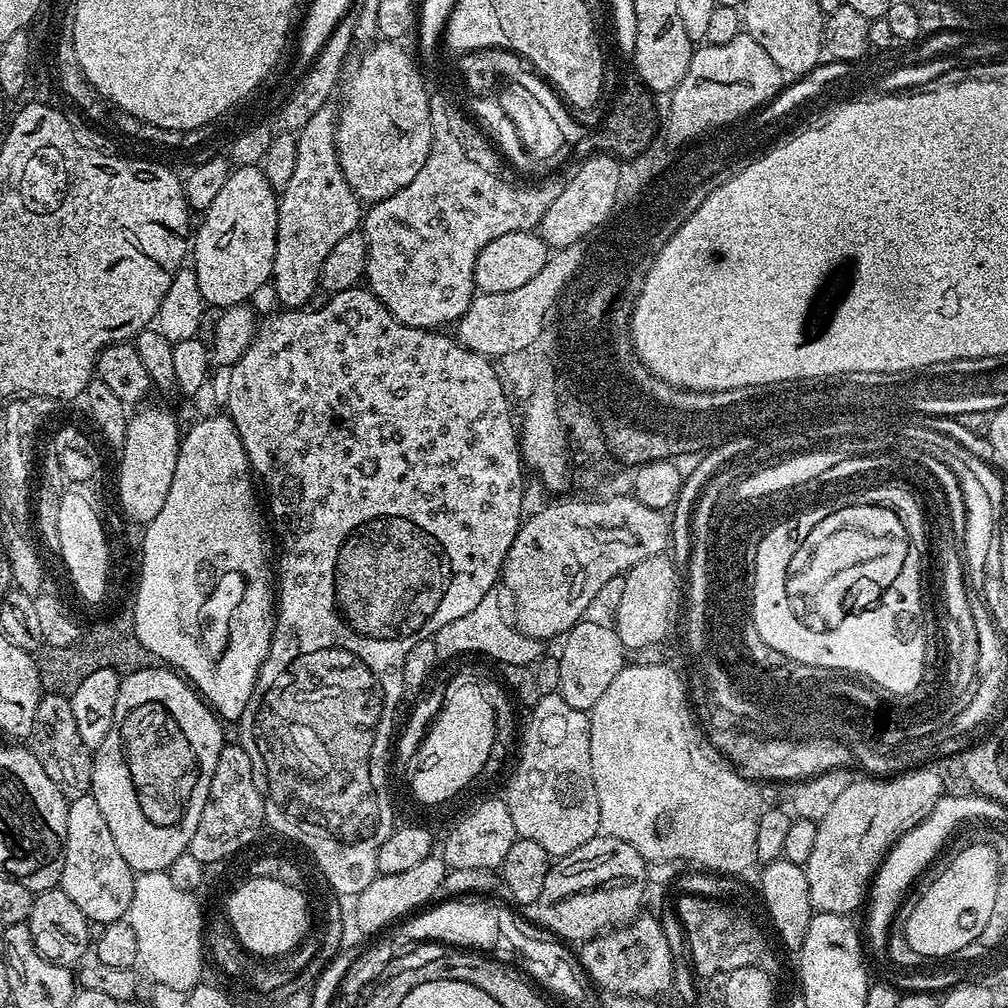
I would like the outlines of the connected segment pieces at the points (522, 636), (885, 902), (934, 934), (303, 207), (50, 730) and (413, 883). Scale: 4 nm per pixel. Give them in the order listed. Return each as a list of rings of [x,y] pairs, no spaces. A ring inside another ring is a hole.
[[[495,591],[488,592],[470,614],[462,614],[462,618],[454,618],[454,622],[446,622],[442,630],[435,634],[437,661],[452,660],[463,652],[477,652],[480,656],[489,656],[492,660],[500,660],[501,665],[513,664],[514,666],[529,667],[545,655],[546,648],[541,641],[520,631],[513,626],[506,617],[500,613],[500,600]]]
[[[955,794],[942,795],[937,804],[940,808],[935,805],[934,810],[930,810],[930,814],[921,824],[914,826],[914,830],[910,830],[897,844],[892,846],[888,857],[880,863],[880,868],[876,871],[870,885],[870,903],[867,905],[869,908],[866,944],[871,951],[873,948],[874,951],[883,953],[888,948],[888,930],[892,919],[895,918],[896,911],[900,908],[901,901],[915,885],[912,883],[915,882],[916,875],[939,854],[940,847],[947,842],[948,837],[957,831],[952,824],[960,828],[960,825],[956,823],[956,816],[960,816],[960,808],[972,808],[972,794],[964,798],[958,798]],[[871,900],[872,905],[870,905]]]
[[[991,843],[968,844],[940,873],[936,881],[920,892],[918,902],[914,905],[910,918],[906,922],[904,934],[909,946],[918,955],[942,957],[961,950],[968,943],[974,942],[982,934],[982,926],[986,926],[990,914],[994,911],[994,894],[998,894],[998,854]]]
[[[326,106],[302,126],[297,135],[298,163],[294,166],[294,175],[286,185],[286,190],[279,193],[276,213],[276,245],[274,246],[274,266],[270,288],[276,291],[283,307],[288,310],[300,310],[304,304],[320,288],[320,271],[322,262],[330,255],[330,250],[346,238],[346,234],[357,231],[362,224],[362,202],[354,194],[354,190],[346,182],[346,174],[342,174],[340,159],[336,153],[336,126],[338,112],[335,107]]]
[[[59,692],[41,695],[38,710],[35,711],[34,726],[28,737],[28,747],[69,801],[91,793],[94,754],[79,737],[72,702],[67,695]]]
[[[433,854],[422,858],[422,862],[417,862],[403,874],[377,875],[376,879],[370,882],[370,886],[366,886],[366,890],[362,890],[359,896],[355,897],[357,926],[364,932],[380,932],[387,924],[395,925],[401,918],[423,909],[433,899],[431,896],[443,889],[444,876],[448,869],[443,859]]]

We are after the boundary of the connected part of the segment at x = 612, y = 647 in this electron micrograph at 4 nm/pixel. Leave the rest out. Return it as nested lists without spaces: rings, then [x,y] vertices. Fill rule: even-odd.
[[[590,618],[579,620],[563,637],[562,643],[564,645],[558,651],[558,694],[566,698],[566,703],[574,706],[574,710],[588,712],[598,702],[598,698],[602,698],[610,682],[614,682],[614,678],[618,678],[618,674],[626,668],[624,643],[611,623],[599,624]]]

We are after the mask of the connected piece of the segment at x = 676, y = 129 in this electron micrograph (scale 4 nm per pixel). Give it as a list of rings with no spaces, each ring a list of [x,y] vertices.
[[[742,34],[722,46],[704,44],[693,51],[690,58],[690,70],[686,78],[670,93],[672,101],[668,104],[666,119],[671,123],[674,138],[690,136],[693,132],[711,128],[727,128],[735,125],[743,116],[753,113],[774,99],[785,87],[786,74],[754,42],[754,38]]]

